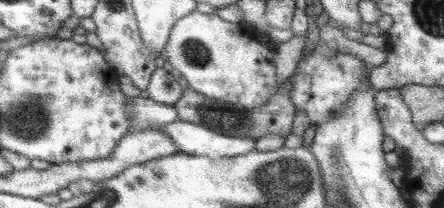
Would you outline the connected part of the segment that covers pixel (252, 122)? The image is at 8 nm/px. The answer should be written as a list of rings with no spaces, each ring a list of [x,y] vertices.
[[[289,78],[285,79],[277,88],[275,95],[272,95],[263,105],[248,110],[239,104],[225,103],[205,97],[191,88],[182,89],[181,95],[172,106],[179,120],[208,127],[223,135],[249,136],[255,140],[267,134],[281,134],[285,137],[290,133],[296,112],[296,107],[290,102],[291,98],[288,96],[291,84],[292,81]]]

